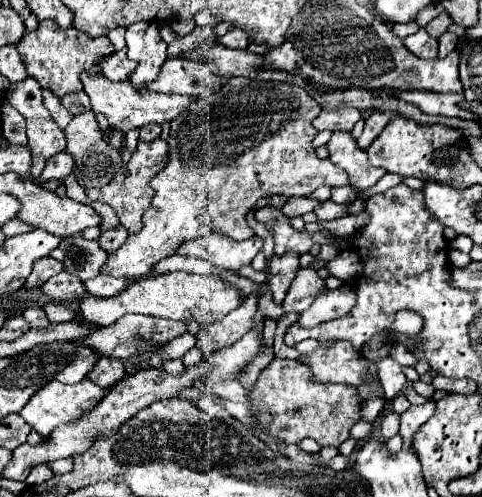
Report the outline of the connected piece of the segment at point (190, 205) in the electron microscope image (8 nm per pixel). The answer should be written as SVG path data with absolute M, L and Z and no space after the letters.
M231 79L221 91L203 97L191 111L185 111L171 123L169 135L169 163L161 173L151 181L155 197L151 207L143 215L143 229L125 239L125 243L107 255L107 261L101 267L101 273L125 279L147 277L155 263L177 253L179 245L203 237L211 231L227 233L235 241L243 241L255 235L251 227L245 227L243 217L251 211L255 201L267 195L287 195L303 197L311 195L317 187L339 187L349 185L347 173L341 167L335 167L329 159L319 159L315 155L313 139L317 135L311 121L319 115L319 107L289 83L259 83L251 79Z

